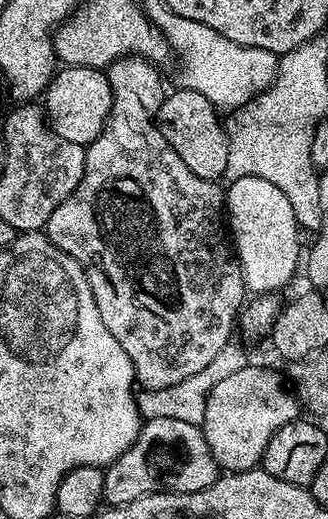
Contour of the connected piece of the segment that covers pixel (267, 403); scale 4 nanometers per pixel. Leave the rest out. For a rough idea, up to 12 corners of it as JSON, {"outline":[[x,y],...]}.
{"outline":[[279,373],[218,381],[202,424],[217,468],[259,468],[302,407]]}

